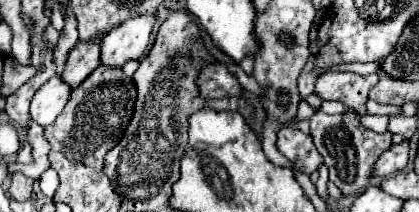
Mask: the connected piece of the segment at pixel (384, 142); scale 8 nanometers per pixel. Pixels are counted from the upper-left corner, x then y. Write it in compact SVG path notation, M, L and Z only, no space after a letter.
M317 111L311 117L311 137L317 151L323 155L325 165L329 167L329 179L341 189L343 195L351 195L365 187L373 177L373 163L383 151L391 147L391 133L373 133L365 129L355 113L325 115Z

